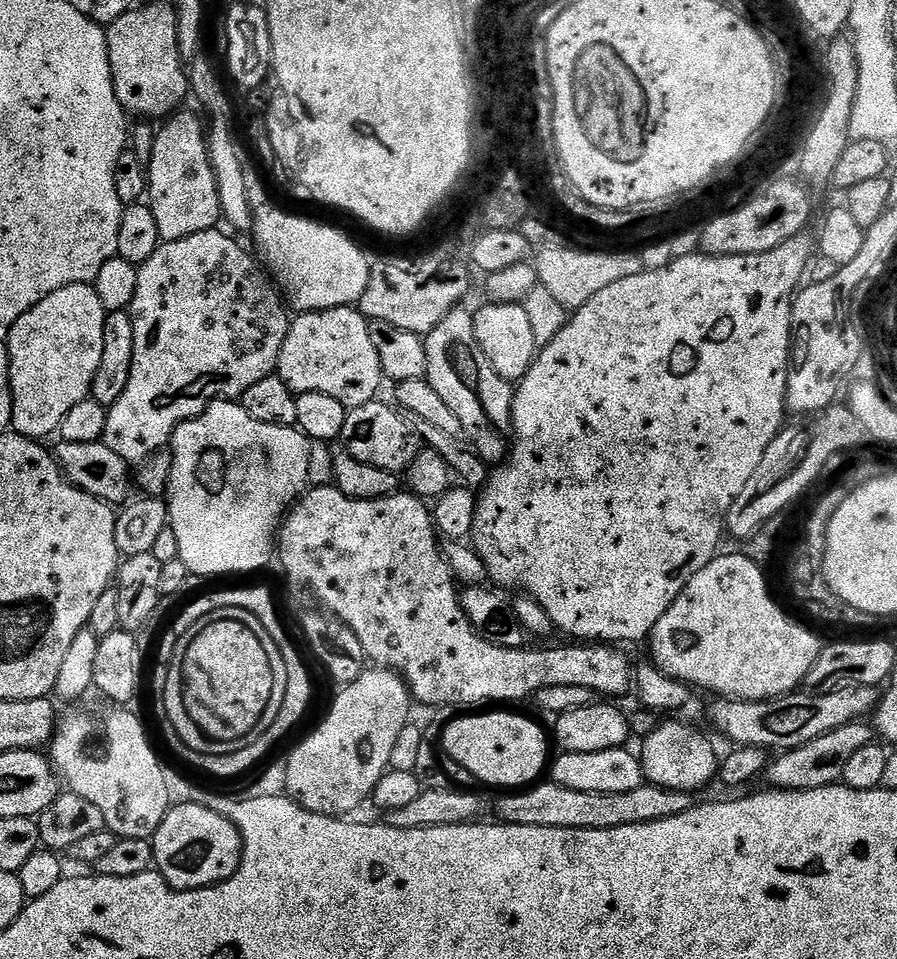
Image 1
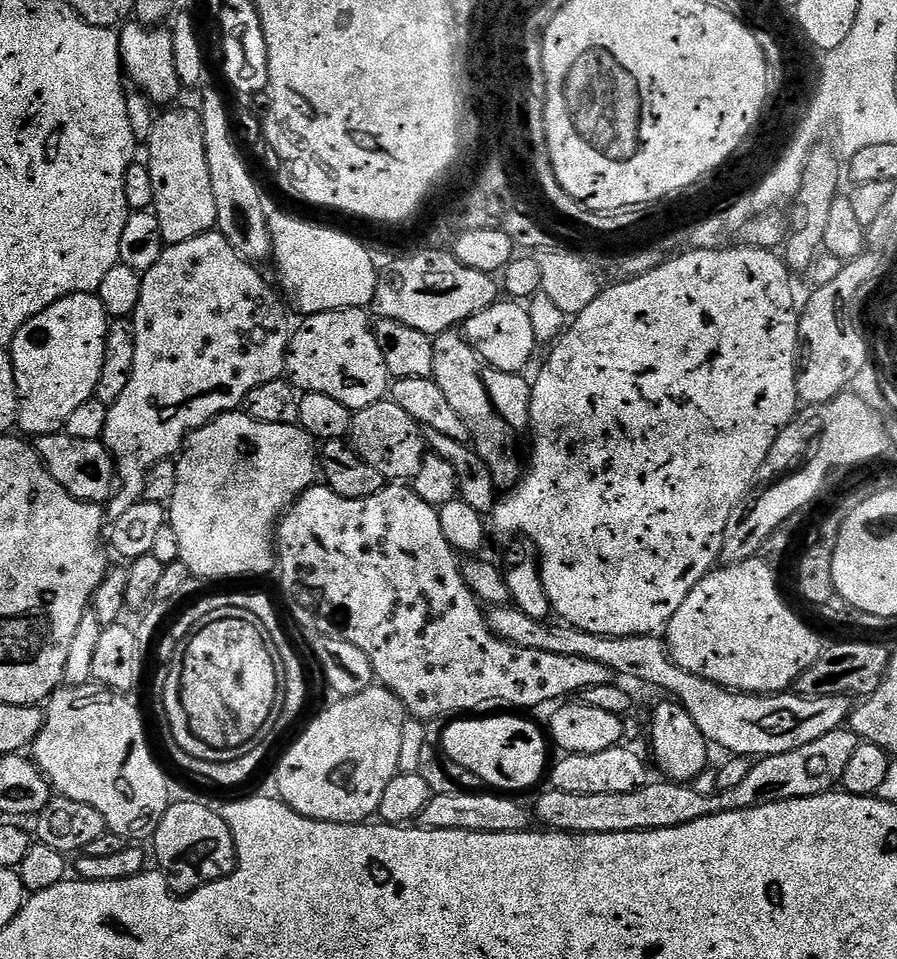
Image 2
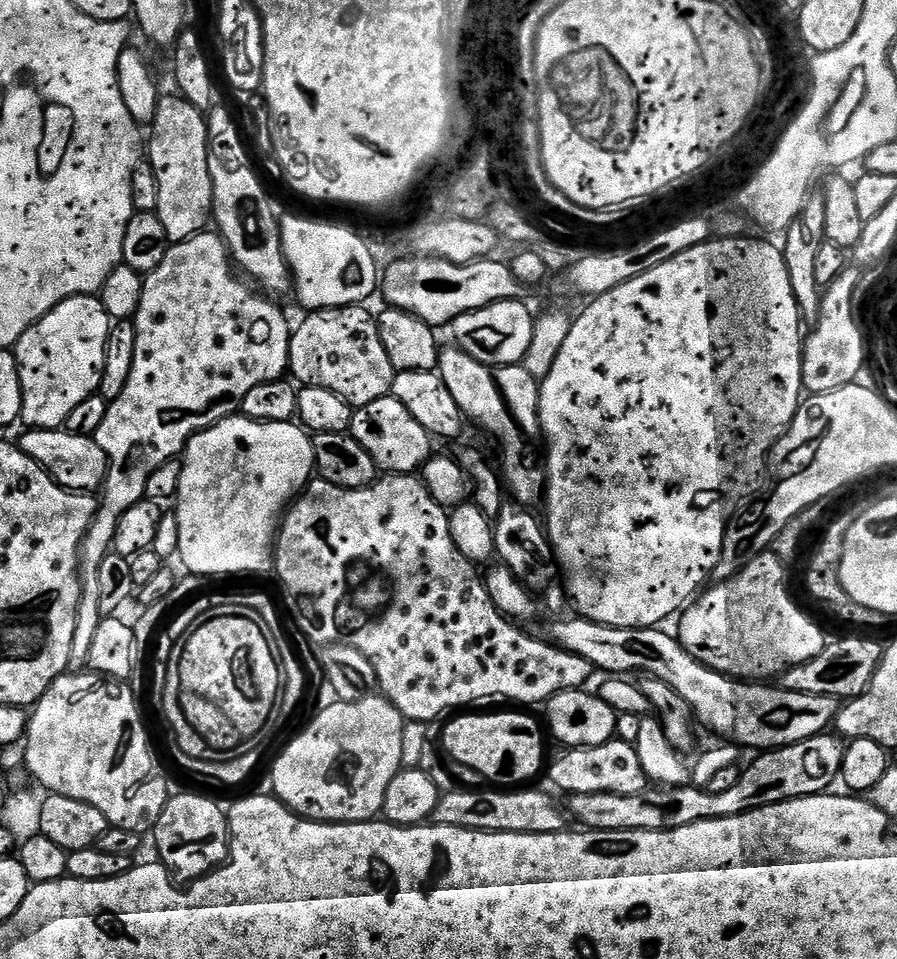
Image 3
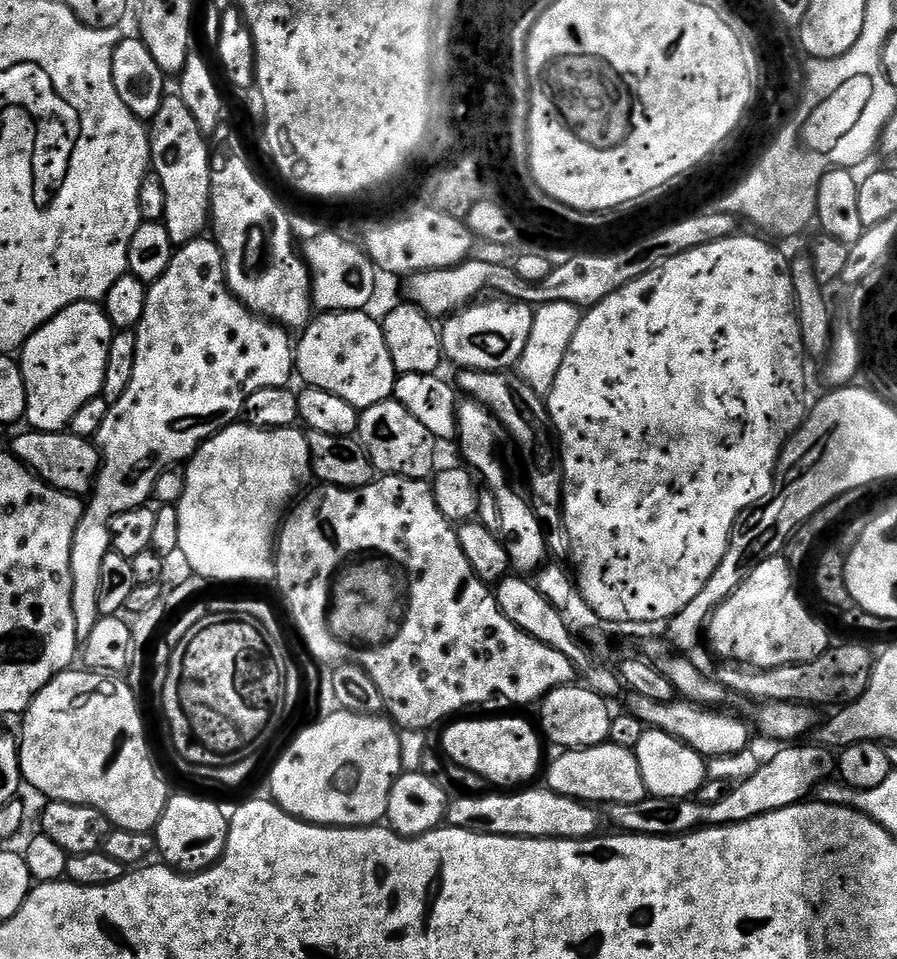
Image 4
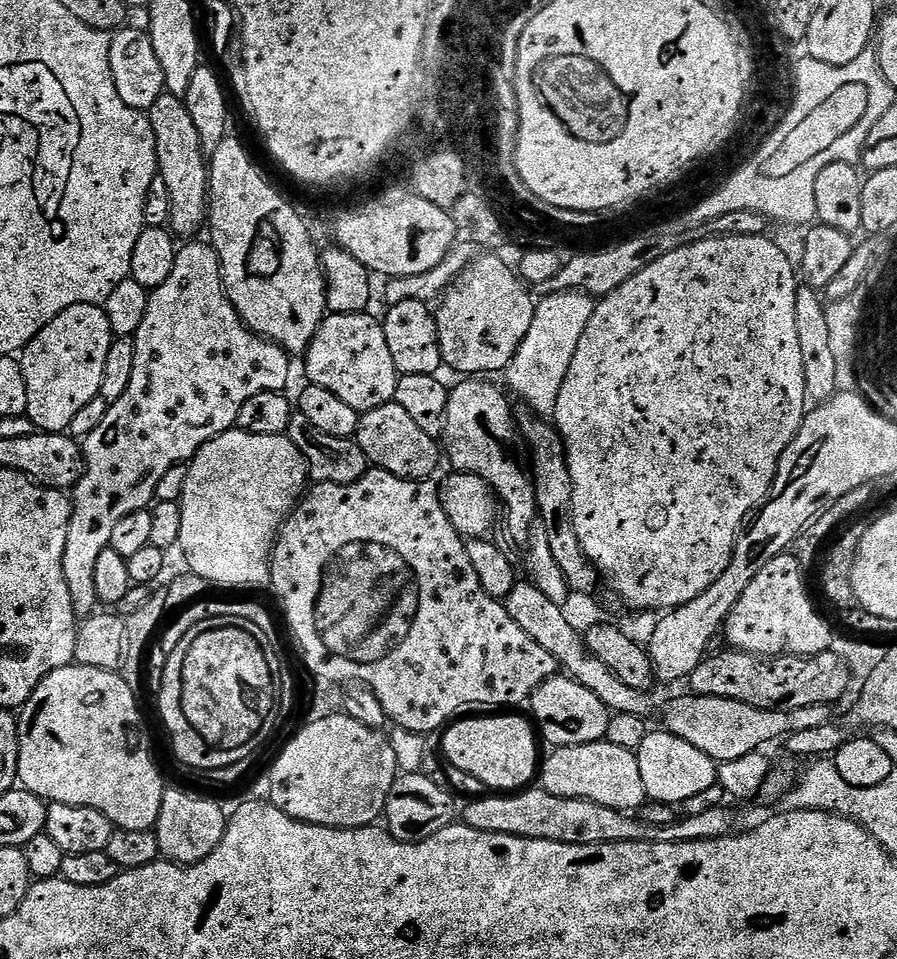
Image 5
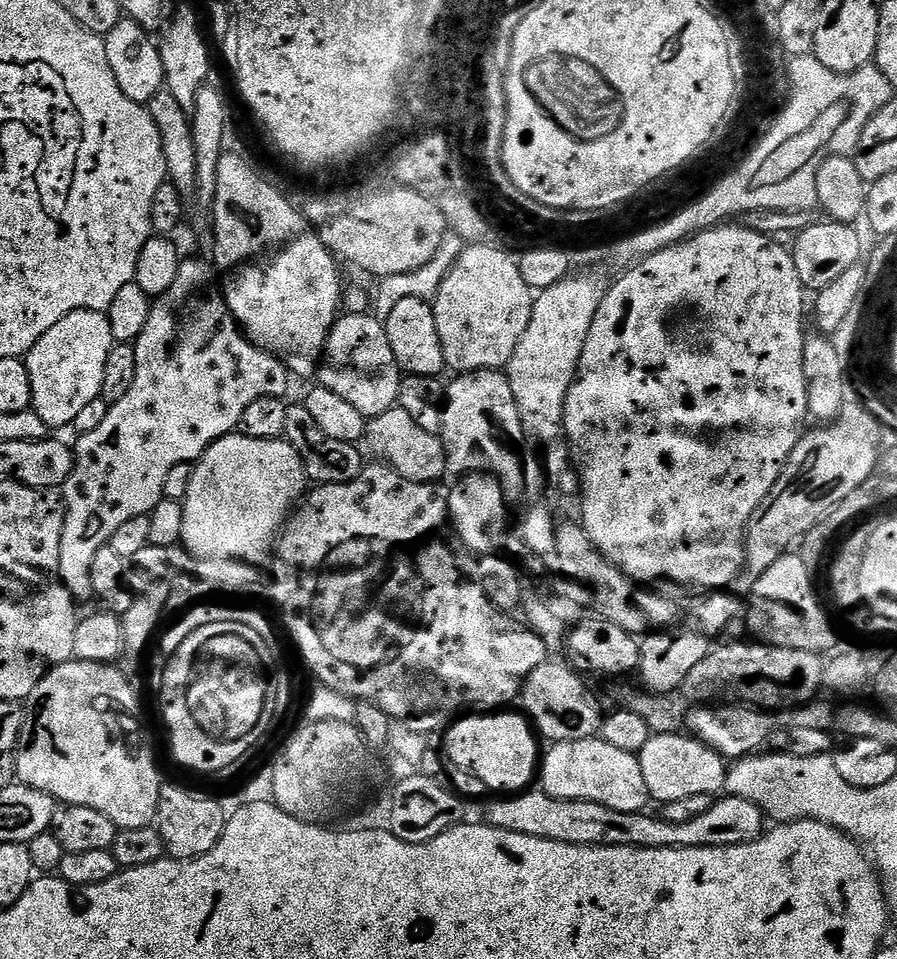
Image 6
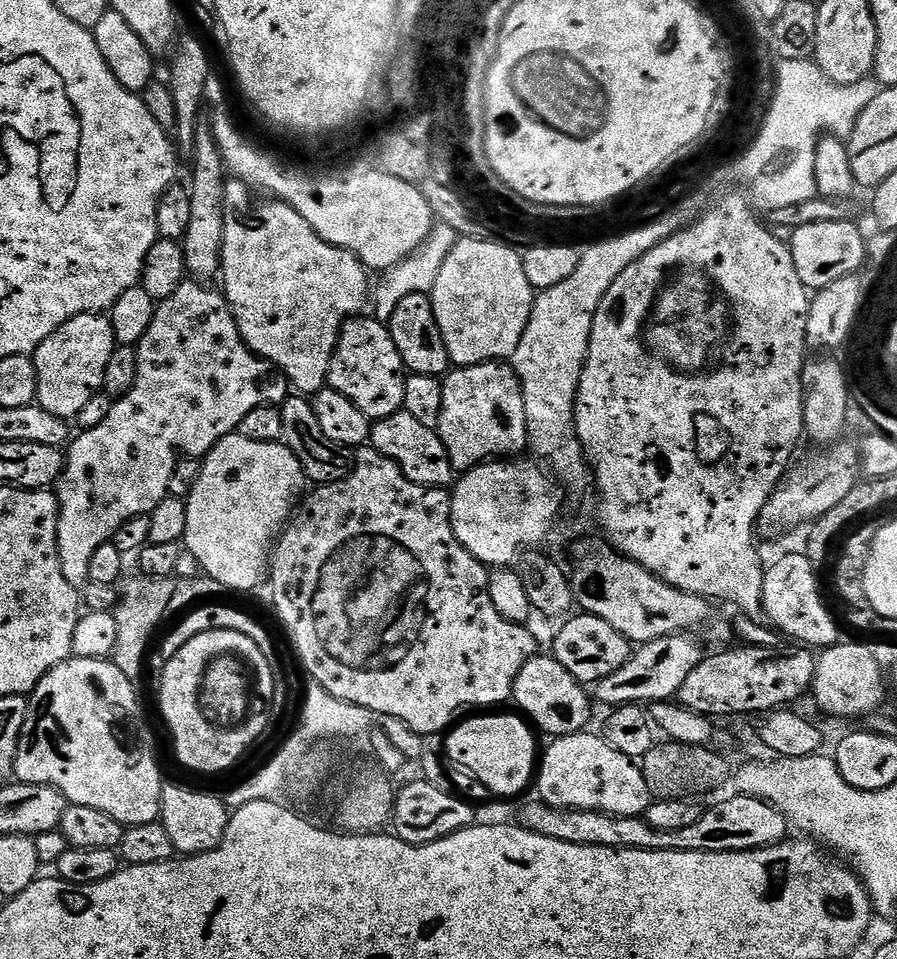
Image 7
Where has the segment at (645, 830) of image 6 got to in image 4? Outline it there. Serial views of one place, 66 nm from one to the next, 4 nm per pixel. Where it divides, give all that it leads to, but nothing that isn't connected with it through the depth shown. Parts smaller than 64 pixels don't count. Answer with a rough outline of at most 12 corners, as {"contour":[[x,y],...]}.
{"contour":[[547,786],[461,795],[447,823],[492,836],[589,840],[592,804]]}

